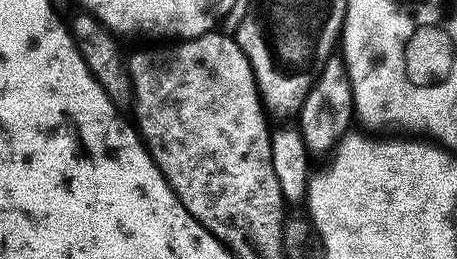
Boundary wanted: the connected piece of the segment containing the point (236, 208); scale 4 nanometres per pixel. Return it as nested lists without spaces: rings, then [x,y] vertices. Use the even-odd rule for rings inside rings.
[[[209,32],[197,38],[186,38],[175,44],[160,44],[157,50],[140,50],[132,59],[126,62],[128,75],[132,77],[132,97],[134,111],[136,110],[135,123],[138,125],[141,137],[144,139],[149,154],[156,162],[156,167],[164,171],[164,179],[172,186],[172,191],[178,196],[180,203],[217,238],[227,236],[234,238],[240,234],[240,226],[252,224],[252,220],[260,220],[264,216],[266,222],[278,222],[278,216],[286,216],[286,203],[282,192],[278,188],[278,176],[274,176],[272,163],[272,134],[268,130],[269,119],[260,100],[260,92],[256,89],[256,77],[251,64],[246,60],[240,45],[235,37],[228,32]],[[204,186],[216,186],[216,190],[208,190],[204,194]]]

